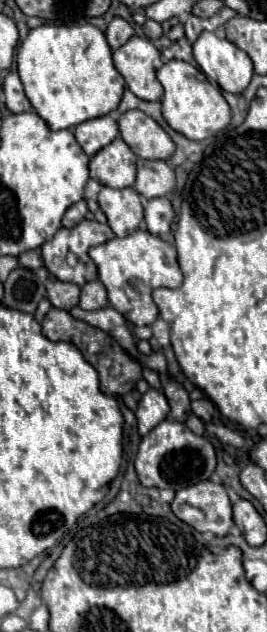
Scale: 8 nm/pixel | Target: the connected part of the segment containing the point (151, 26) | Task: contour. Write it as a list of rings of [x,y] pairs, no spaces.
[[[146,20],[144,22],[144,26],[142,26],[142,30],[144,30],[144,34],[150,38],[150,40],[156,40],[156,38],[160,38],[164,32],[162,32],[162,26],[158,24],[158,22],[154,22],[154,20]]]

